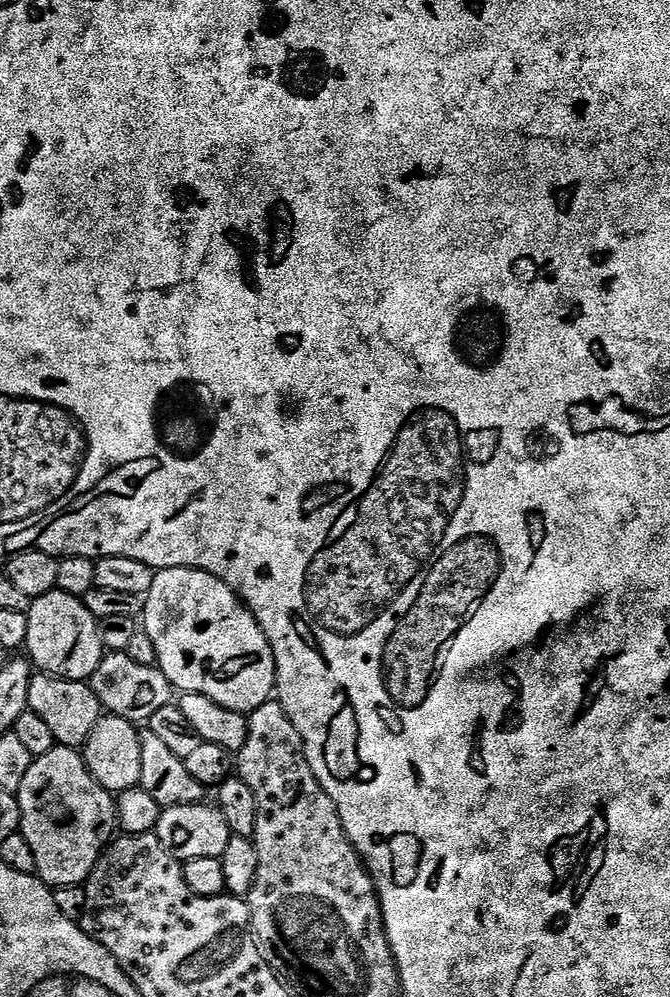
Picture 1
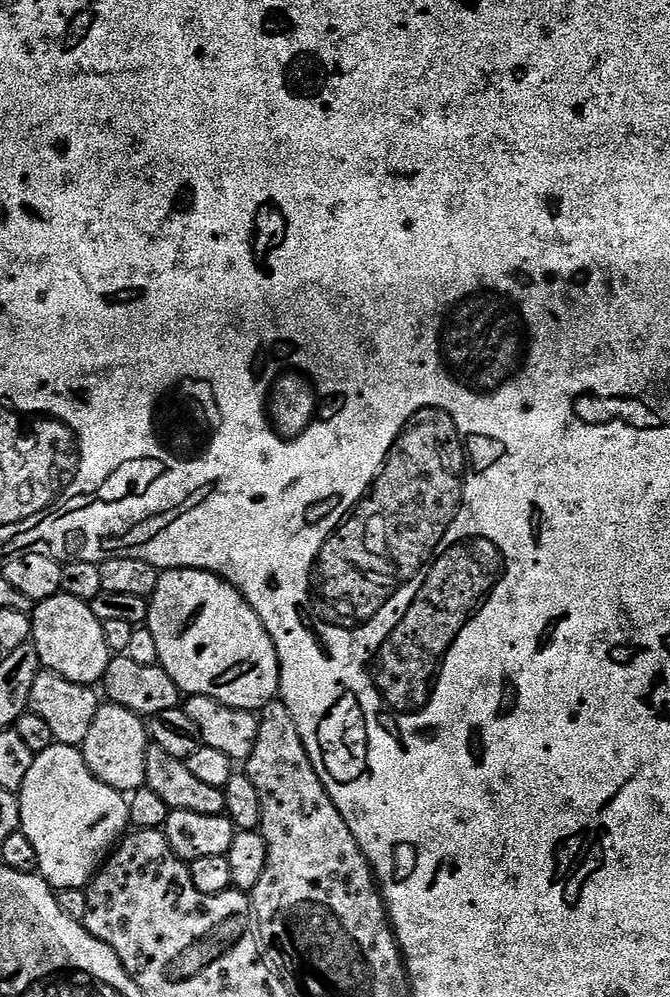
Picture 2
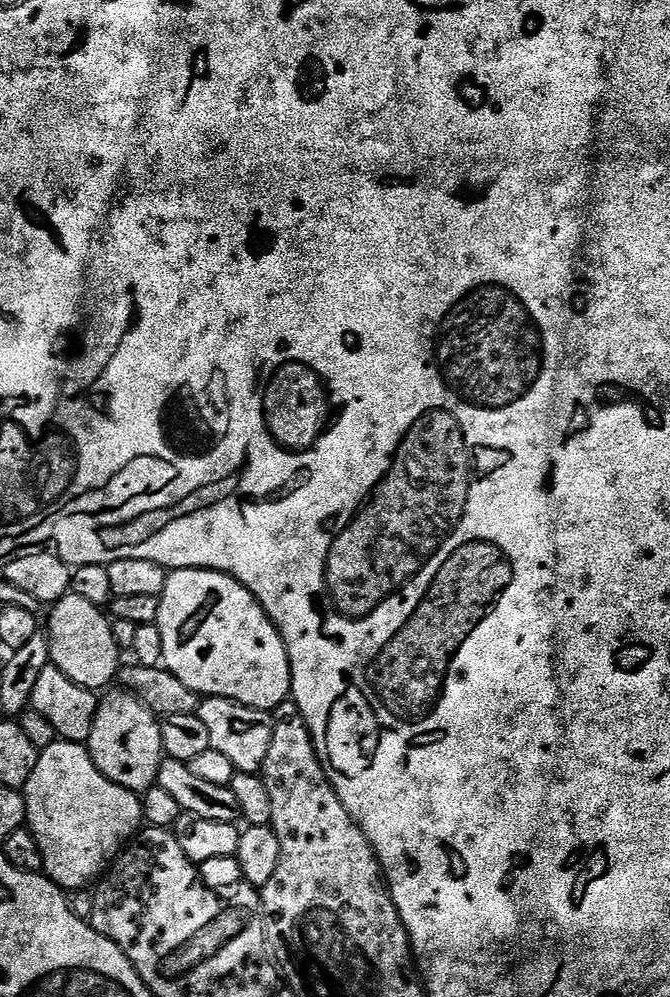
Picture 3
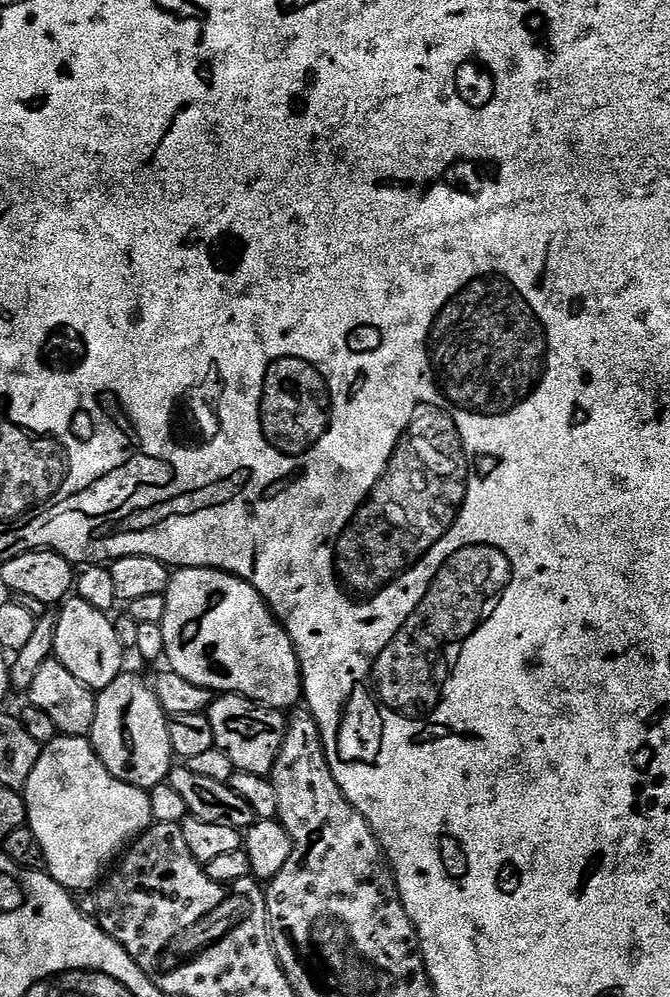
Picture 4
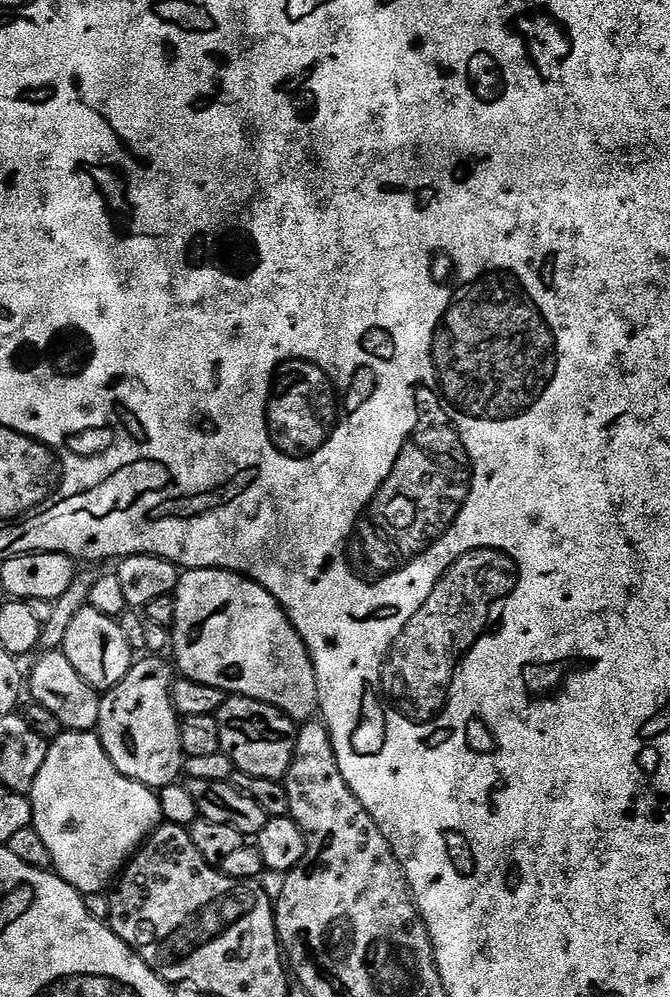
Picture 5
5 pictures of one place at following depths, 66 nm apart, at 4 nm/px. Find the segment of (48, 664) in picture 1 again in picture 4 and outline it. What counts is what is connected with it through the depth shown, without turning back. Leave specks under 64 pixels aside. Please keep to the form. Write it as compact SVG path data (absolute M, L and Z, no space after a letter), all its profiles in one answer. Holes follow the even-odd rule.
M79 598L63 601L56 618L52 651L55 659L60 660L62 666L66 666L66 670L78 678L78 682L93 690L110 686L110 682L114 682L114 678L118 678L126 668L126 649L122 642L118 642L116 626L109 613L94 610L90 602L82 602Z

